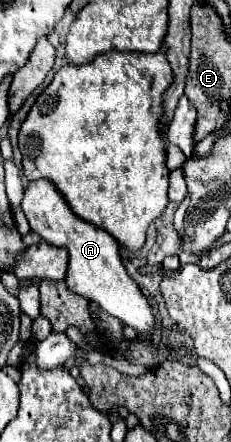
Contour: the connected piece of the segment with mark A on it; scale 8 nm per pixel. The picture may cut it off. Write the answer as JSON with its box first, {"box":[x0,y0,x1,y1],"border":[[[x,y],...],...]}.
{"box":[22,179,156,335],"border":[[[50,179],[30,181],[24,189],[22,199],[24,215],[30,223],[30,229],[36,231],[44,241],[60,247],[68,247],[70,263],[66,285],[72,293],[84,295],[90,301],[96,301],[104,311],[118,317],[122,323],[138,329],[140,335],[150,335],[156,327],[154,315],[150,311],[148,299],[140,293],[136,281],[126,273],[122,259],[120,259],[120,245],[118,241],[108,235],[104,229],[80,219],[64,199],[64,195],[56,189]]]}

